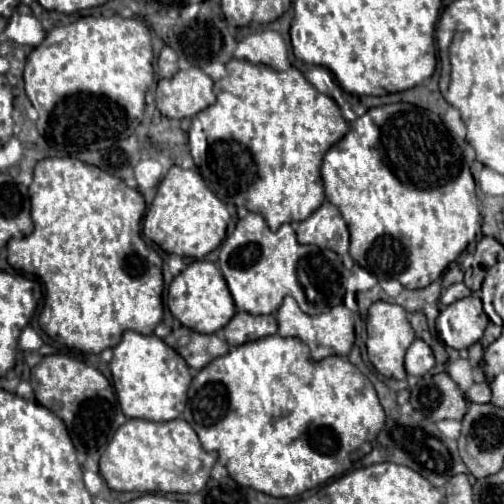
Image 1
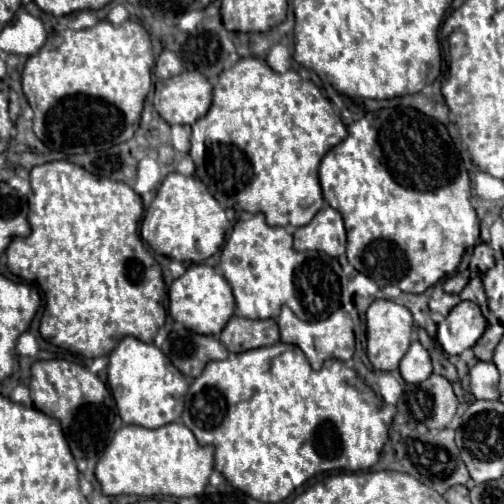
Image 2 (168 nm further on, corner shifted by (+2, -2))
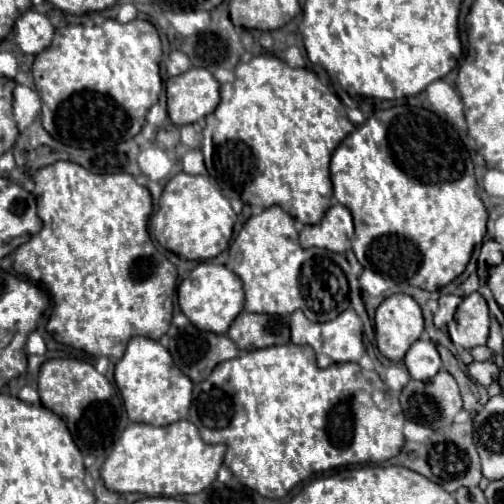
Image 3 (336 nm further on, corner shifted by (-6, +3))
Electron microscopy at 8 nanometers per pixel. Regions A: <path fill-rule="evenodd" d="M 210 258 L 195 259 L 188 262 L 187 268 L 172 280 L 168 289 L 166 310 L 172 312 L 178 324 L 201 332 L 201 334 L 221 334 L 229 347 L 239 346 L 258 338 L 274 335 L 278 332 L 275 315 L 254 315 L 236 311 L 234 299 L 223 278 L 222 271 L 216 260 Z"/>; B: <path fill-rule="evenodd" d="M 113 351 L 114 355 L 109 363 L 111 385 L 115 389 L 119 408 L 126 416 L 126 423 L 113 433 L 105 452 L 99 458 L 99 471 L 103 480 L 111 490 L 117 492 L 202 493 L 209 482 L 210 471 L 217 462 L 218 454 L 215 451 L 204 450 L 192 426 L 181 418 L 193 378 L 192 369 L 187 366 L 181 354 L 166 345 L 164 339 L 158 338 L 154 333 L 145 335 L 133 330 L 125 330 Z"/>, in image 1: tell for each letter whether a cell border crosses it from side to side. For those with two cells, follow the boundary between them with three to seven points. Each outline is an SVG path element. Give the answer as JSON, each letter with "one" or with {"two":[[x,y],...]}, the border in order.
{"A":{"two":[[237,311],[219,331],[220,333]]},"B":{"two":[[180,417],[163,421],[137,417],[126,419]]}}

